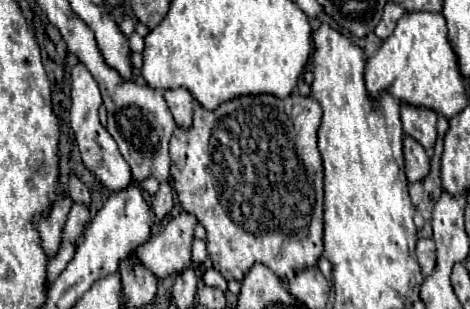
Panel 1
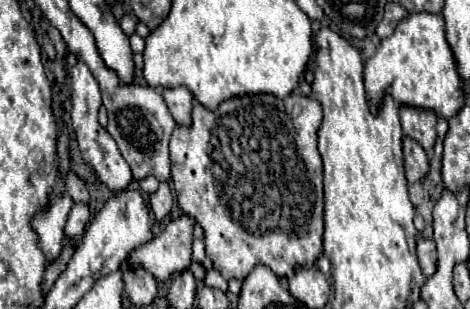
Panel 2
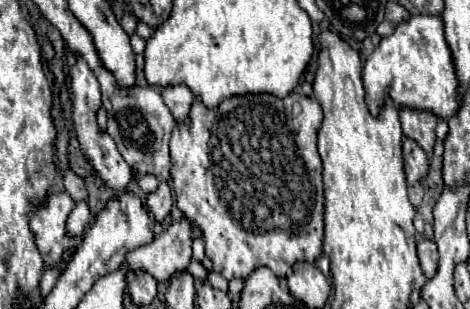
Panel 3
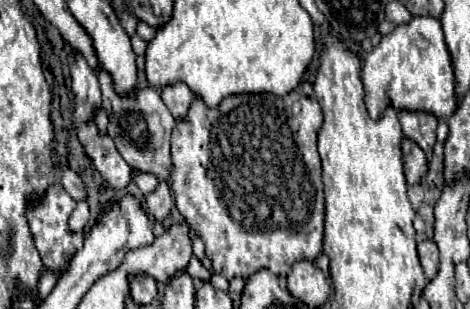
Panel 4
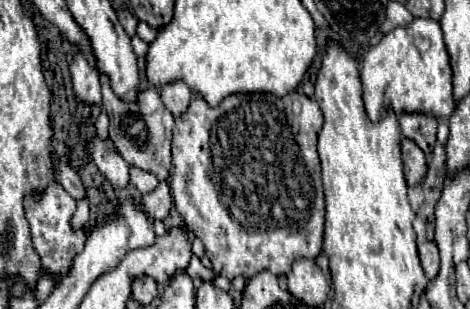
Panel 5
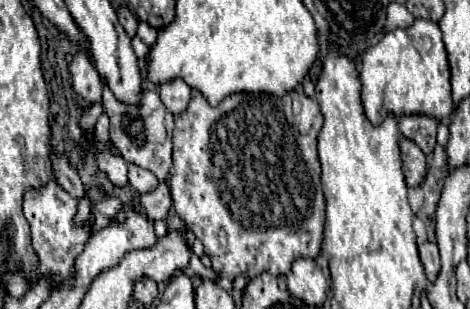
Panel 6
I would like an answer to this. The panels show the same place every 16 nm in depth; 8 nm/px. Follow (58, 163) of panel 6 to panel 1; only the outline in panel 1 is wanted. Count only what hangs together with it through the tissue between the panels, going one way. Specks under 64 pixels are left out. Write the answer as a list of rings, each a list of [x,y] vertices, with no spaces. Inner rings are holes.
[[[72,174],[70,180],[68,180],[68,188],[70,188],[70,198],[72,198],[74,202],[84,204],[84,206],[90,206],[90,190],[86,188],[86,184],[84,184],[80,178],[76,178],[76,176]]]

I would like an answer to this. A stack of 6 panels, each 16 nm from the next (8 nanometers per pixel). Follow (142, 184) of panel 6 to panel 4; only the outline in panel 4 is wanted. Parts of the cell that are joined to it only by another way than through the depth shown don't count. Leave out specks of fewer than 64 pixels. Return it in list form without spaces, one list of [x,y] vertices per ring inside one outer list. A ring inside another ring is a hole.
[[[132,172],[132,180],[138,184],[138,188],[148,194],[148,192],[154,192],[156,186],[158,186],[158,180],[152,176],[152,174],[140,174],[138,172]]]

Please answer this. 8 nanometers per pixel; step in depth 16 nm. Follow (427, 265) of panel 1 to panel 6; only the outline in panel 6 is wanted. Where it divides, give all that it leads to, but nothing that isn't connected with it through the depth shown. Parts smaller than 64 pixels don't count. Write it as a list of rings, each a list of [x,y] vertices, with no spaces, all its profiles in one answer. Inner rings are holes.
[[[424,242],[418,246],[418,252],[420,252],[420,260],[422,260],[422,266],[424,266],[424,272],[426,272],[426,278],[430,282],[436,280],[438,272],[440,272],[440,254],[438,254],[438,246],[434,242]]]

